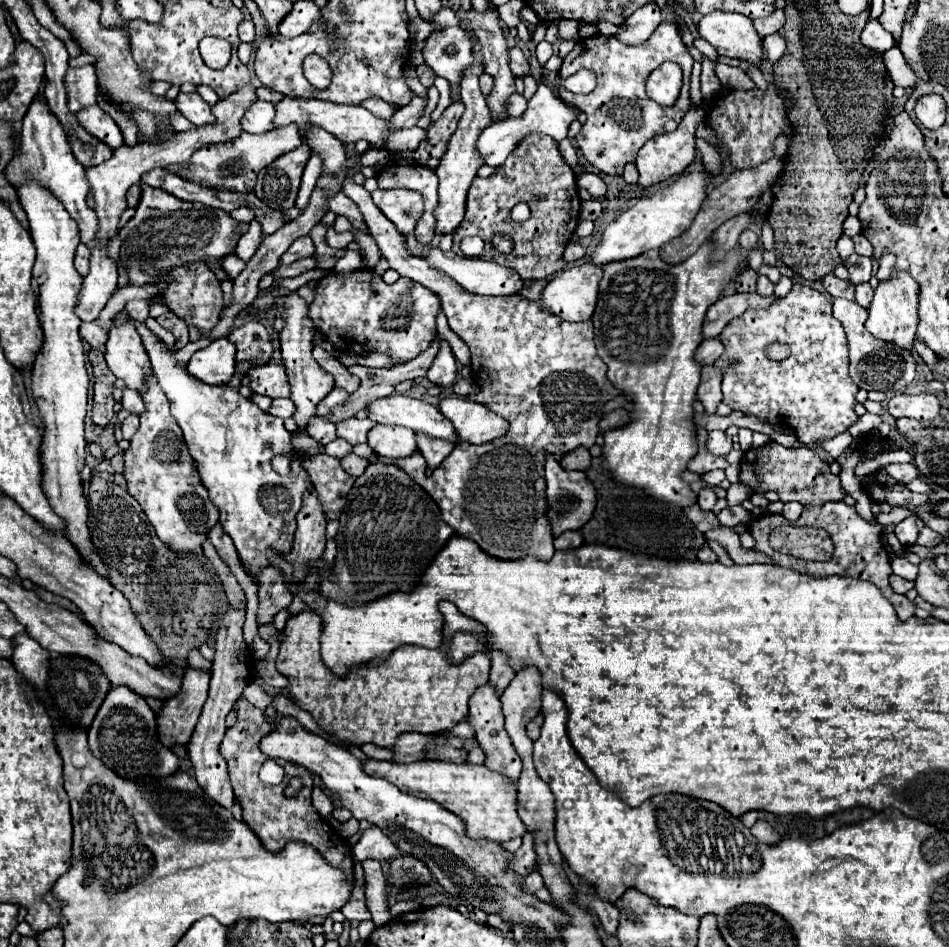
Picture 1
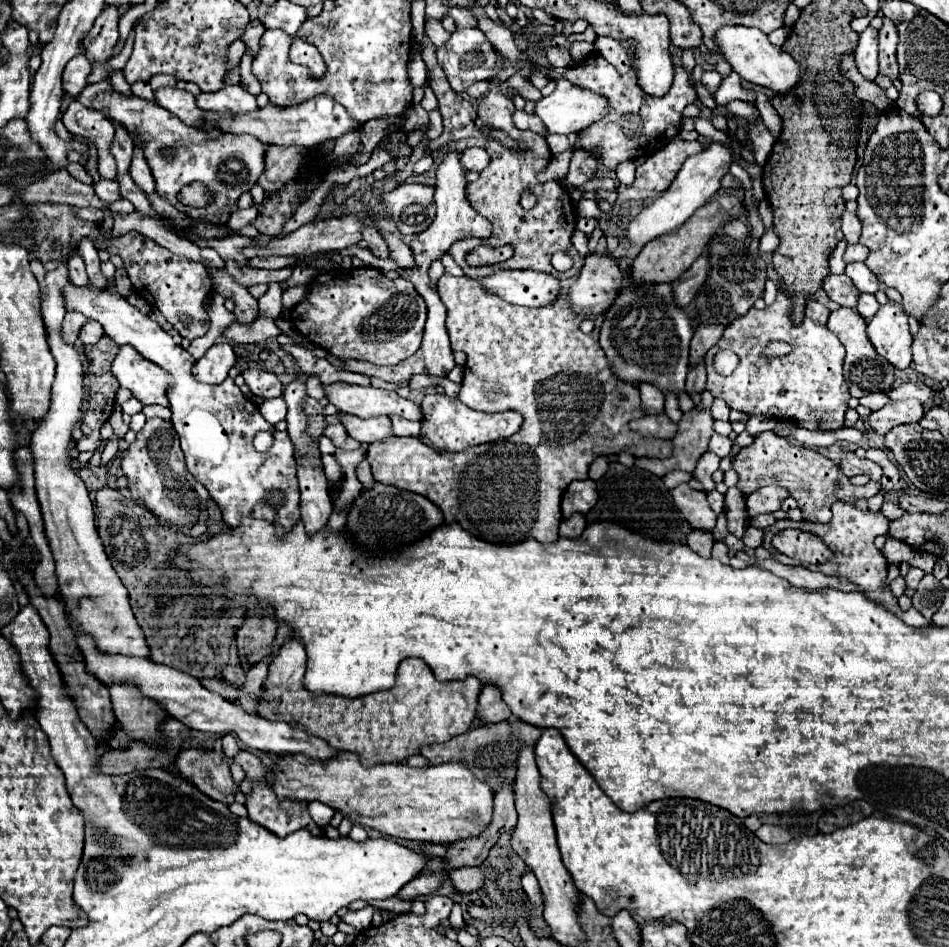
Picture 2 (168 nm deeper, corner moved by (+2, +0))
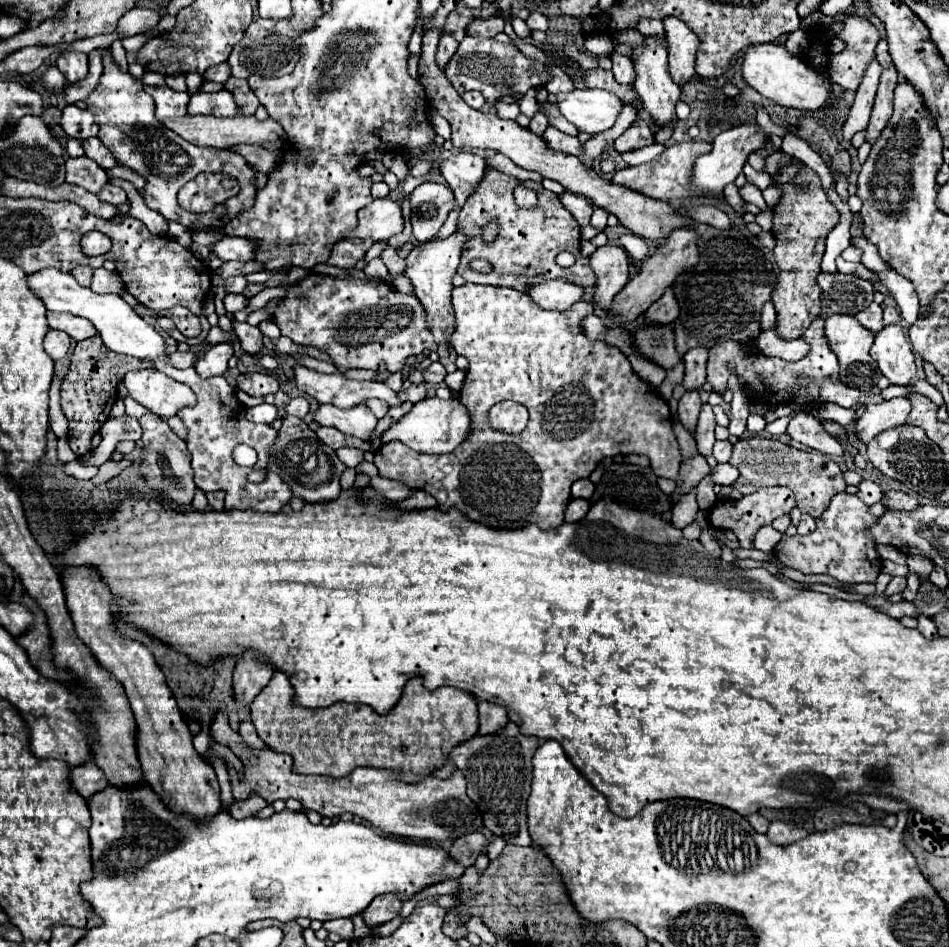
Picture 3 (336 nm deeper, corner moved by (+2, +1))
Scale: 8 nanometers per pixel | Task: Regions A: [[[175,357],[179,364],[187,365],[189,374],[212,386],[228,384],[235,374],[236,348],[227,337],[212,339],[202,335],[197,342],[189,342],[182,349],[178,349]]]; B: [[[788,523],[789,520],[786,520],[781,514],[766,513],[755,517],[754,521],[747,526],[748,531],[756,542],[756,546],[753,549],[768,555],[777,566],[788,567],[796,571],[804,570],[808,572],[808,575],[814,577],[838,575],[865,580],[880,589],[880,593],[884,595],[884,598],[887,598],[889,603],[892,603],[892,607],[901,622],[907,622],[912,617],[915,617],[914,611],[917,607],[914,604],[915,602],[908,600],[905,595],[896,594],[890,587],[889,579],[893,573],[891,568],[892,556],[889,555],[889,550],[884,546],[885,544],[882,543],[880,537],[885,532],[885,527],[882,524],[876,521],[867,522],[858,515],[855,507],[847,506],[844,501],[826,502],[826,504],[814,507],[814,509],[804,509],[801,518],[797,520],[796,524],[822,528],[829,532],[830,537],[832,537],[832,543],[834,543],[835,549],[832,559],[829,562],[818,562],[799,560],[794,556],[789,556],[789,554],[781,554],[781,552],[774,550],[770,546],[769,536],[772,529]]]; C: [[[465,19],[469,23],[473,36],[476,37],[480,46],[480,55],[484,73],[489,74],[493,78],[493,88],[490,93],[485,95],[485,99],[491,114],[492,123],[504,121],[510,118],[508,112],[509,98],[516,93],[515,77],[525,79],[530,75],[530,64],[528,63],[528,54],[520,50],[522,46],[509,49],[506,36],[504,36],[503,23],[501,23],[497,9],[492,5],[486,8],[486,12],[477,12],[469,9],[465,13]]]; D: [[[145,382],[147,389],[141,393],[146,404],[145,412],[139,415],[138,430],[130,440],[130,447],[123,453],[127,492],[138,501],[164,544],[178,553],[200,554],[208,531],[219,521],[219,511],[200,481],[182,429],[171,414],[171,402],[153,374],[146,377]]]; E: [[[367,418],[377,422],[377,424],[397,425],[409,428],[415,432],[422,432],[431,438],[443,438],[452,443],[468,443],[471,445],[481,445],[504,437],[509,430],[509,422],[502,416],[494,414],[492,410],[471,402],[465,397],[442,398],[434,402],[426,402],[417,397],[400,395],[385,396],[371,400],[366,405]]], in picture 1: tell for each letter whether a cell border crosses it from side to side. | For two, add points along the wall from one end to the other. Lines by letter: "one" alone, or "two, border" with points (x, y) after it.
A: two, border (213, 340), (199, 348), (189, 358), (187, 364)
B: one
C: two, border (509, 49), (508, 64), (514, 77)
D: one
E: two, border (436, 403), (437, 409), (449, 421), (460, 441)

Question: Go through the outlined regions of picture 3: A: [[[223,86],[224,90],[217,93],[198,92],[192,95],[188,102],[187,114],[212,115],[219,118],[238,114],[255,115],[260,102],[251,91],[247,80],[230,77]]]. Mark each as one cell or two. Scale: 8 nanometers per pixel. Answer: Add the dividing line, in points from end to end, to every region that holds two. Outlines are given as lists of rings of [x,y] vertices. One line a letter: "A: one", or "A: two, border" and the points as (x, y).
A: two, border (224, 90), (227, 90), (233, 96), (234, 101), (239, 106), (240, 113)

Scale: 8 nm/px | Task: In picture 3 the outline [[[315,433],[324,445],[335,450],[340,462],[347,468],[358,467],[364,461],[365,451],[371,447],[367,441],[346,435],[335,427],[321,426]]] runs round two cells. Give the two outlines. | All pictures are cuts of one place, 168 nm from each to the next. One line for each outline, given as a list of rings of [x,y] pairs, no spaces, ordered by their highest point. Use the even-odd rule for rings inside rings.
[[[321,426],[315,431],[318,439],[327,445],[329,449],[337,450],[341,447],[355,447],[364,450],[370,449],[370,445],[367,441],[360,438],[354,438],[354,436],[346,435],[335,427]]]
[[[341,447],[335,450],[340,462],[348,467],[358,467],[364,461],[364,450],[355,447]]]

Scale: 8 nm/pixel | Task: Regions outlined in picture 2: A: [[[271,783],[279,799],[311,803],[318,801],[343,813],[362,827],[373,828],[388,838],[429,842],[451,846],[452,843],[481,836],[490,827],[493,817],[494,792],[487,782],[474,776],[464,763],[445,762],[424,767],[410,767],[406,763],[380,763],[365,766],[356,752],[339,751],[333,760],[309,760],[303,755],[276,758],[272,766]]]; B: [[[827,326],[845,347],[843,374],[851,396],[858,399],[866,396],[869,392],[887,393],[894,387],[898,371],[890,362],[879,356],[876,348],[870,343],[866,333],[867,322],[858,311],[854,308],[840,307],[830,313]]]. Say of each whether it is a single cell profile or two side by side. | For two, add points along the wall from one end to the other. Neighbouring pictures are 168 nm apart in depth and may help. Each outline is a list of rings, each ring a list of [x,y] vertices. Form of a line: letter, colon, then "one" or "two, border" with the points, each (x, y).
A: one
B: one

